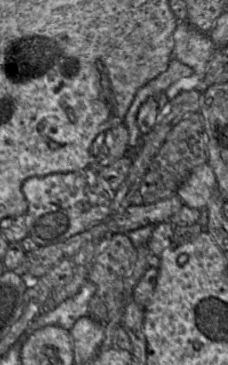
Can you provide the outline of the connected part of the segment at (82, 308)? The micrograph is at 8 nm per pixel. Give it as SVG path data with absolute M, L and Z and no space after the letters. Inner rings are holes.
M87 281L76 295L51 311L40 313L28 327L27 334L49 325L70 331L79 318L89 315L89 302L97 289L95 284Z

